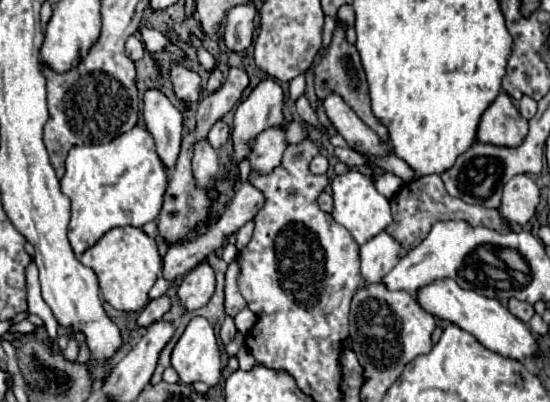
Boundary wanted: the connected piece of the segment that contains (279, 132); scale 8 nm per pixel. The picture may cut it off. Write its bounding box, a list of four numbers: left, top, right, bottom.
[250,125,286,173]

